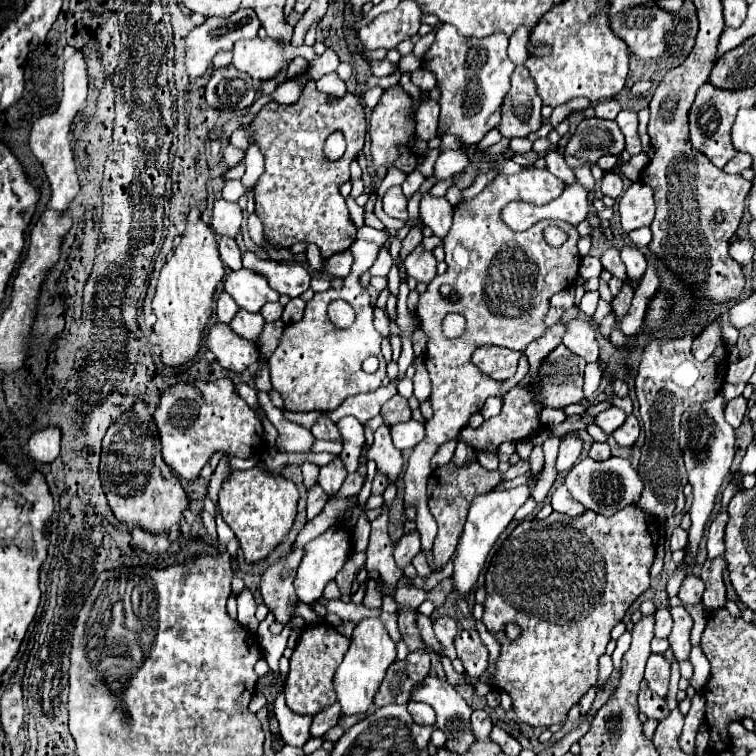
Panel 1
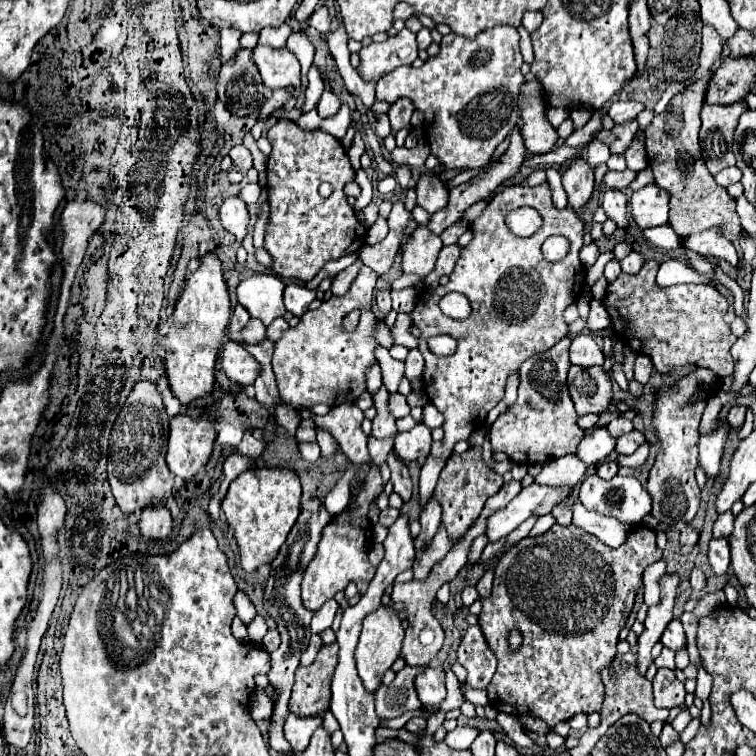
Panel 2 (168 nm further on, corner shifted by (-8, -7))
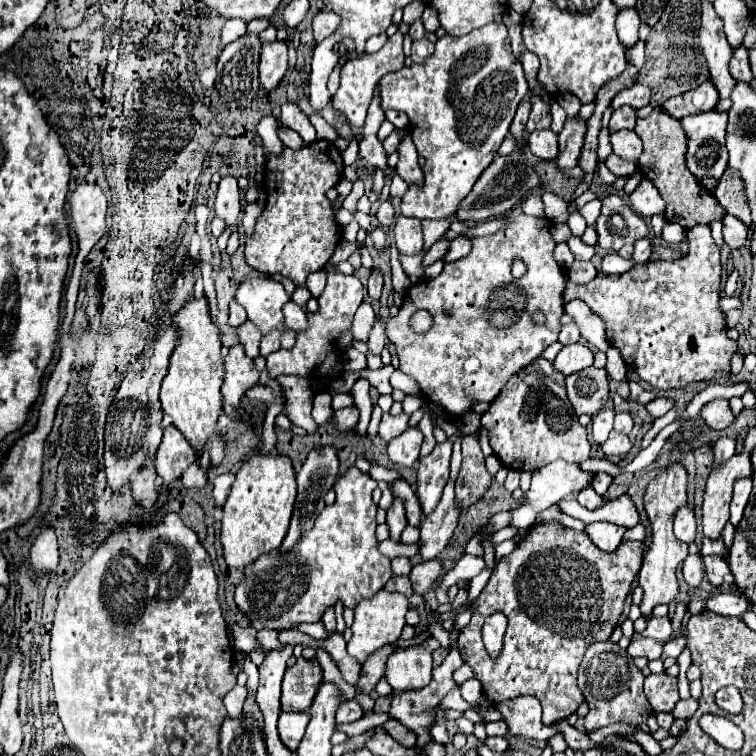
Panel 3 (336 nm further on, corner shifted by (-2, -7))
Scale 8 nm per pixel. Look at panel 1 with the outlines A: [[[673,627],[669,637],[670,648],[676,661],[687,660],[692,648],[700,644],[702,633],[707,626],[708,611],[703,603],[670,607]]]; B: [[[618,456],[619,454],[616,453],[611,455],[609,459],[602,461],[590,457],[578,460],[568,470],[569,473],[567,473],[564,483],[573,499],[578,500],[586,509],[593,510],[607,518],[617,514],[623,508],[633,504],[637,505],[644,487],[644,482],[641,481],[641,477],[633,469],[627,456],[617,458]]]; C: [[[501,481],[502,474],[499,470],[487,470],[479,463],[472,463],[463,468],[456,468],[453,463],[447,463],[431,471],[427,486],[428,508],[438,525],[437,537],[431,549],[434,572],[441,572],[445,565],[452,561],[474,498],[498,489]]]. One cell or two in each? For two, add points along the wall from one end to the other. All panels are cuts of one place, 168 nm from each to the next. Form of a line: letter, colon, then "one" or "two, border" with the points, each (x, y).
A: two, border (682, 607), (693, 621), (688, 638), (692, 647)
B: one
C: one

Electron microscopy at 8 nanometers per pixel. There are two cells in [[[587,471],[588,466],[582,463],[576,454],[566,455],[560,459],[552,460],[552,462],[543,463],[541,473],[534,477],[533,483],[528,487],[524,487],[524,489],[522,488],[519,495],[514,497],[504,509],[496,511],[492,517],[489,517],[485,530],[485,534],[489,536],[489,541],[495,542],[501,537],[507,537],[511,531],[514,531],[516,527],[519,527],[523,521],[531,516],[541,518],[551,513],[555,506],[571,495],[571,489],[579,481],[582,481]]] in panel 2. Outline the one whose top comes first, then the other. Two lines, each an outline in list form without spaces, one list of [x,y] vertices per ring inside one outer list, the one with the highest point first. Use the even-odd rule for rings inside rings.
[[[566,455],[552,462],[543,463],[541,473],[534,477],[535,483],[552,487],[574,487],[588,471],[578,455]]]
[[[531,483],[522,488],[517,497],[514,497],[504,509],[500,509],[489,517],[485,534],[490,542],[495,542],[501,537],[507,537],[511,531],[519,527],[523,521],[534,516],[541,518],[551,513],[563,499],[571,495],[572,487],[552,487]]]

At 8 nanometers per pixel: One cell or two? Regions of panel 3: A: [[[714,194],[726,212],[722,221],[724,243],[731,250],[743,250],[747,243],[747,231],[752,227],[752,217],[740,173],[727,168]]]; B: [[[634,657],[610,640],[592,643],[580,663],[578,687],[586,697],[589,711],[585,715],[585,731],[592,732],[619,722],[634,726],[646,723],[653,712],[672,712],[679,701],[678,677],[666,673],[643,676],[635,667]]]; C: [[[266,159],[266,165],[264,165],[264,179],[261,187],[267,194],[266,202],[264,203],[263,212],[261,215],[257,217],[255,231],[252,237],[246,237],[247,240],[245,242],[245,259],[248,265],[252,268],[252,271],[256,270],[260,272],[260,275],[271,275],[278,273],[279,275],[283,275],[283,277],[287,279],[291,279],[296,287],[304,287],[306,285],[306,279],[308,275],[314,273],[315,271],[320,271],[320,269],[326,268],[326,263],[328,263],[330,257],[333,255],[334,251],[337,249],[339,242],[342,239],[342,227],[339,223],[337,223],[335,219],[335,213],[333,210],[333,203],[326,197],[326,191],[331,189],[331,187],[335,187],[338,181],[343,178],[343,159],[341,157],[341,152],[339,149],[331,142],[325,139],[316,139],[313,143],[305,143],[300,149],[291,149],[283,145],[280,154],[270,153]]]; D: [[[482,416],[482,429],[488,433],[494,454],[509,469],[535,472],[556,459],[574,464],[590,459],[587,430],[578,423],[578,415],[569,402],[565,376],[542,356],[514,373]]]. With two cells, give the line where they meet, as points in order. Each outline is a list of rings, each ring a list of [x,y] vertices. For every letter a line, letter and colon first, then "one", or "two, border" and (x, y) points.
A: two, border (726, 214), (738, 218), (748, 228)
B: two, border (644, 677), (643, 694), (654, 711)
C: one
D: one

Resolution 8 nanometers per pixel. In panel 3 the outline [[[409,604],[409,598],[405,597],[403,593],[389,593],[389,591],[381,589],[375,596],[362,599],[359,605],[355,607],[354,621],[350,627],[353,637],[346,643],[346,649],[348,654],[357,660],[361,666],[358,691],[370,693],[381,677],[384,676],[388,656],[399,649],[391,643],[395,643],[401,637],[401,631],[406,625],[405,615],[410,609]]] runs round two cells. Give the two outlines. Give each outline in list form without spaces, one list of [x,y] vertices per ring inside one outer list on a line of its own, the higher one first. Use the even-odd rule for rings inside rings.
[[[384,589],[378,591],[375,596],[359,602],[354,609],[354,621],[350,627],[353,637],[346,643],[348,654],[357,660],[359,666],[362,666],[363,662],[367,661],[372,653],[375,653],[380,647],[395,643],[401,637],[401,631],[406,625],[405,615],[410,609],[409,604],[409,598],[405,597],[403,593],[389,593]]]
[[[388,644],[380,647],[379,650],[372,653],[367,661],[363,662],[360,670],[360,679],[358,681],[358,691],[370,693],[377,685],[377,682],[384,676],[388,656],[398,650],[399,647]]]

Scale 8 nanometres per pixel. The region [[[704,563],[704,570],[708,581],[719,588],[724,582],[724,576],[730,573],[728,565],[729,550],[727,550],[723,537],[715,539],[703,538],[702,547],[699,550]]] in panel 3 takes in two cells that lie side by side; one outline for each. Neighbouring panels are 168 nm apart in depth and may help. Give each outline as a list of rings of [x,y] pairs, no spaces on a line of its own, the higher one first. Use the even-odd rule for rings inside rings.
[[[719,536],[715,539],[704,537],[699,553],[701,556],[712,554],[720,555],[725,562],[728,562],[729,550],[727,550],[722,536]]]
[[[716,554],[702,556],[702,561],[708,581],[719,588],[724,582],[724,576],[730,573],[728,562]]]

